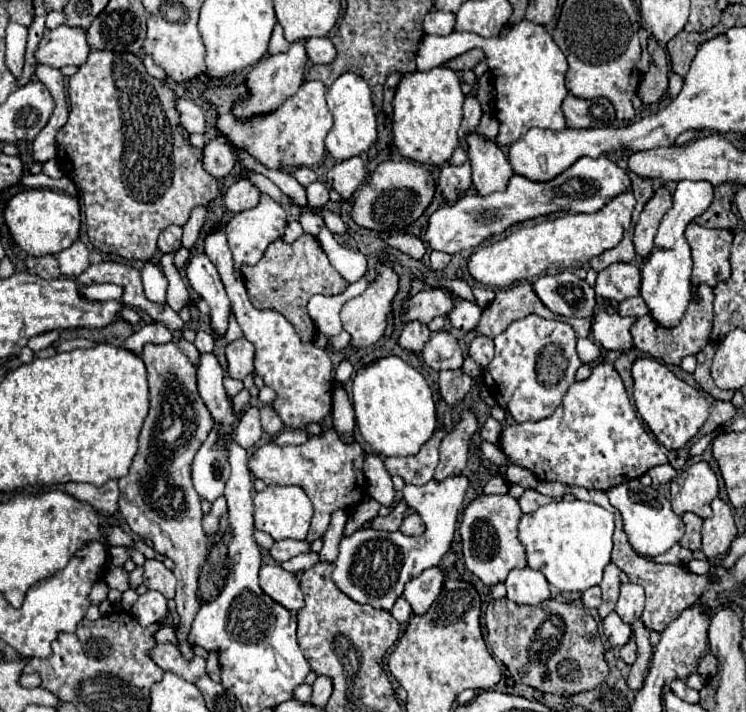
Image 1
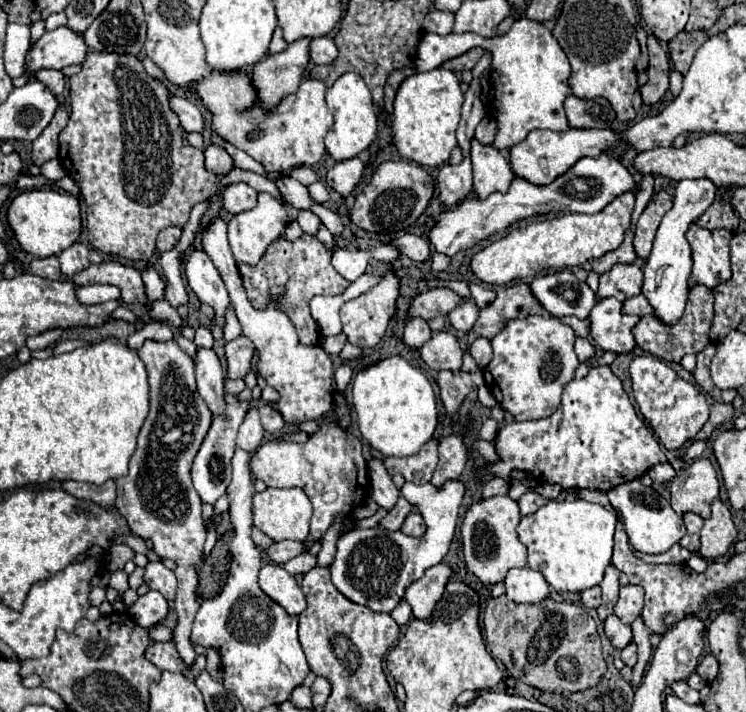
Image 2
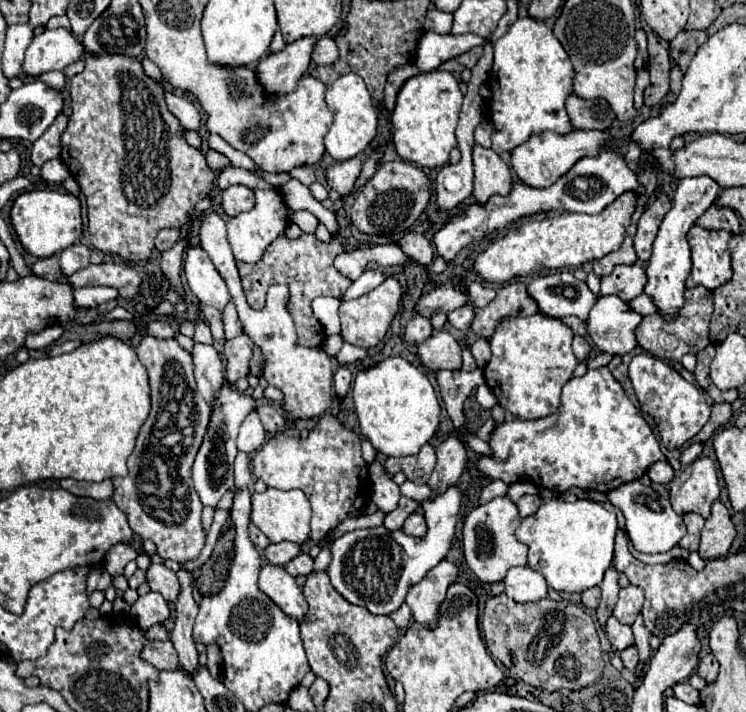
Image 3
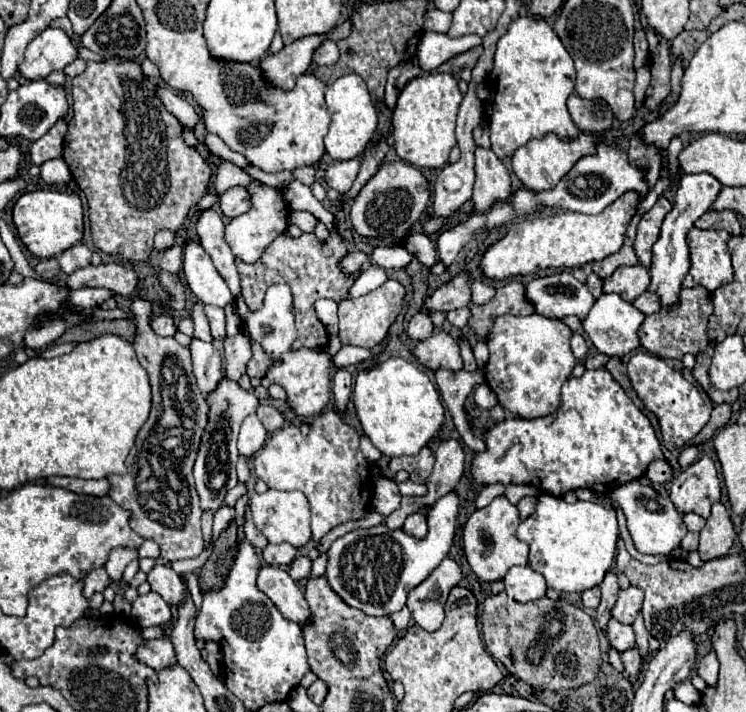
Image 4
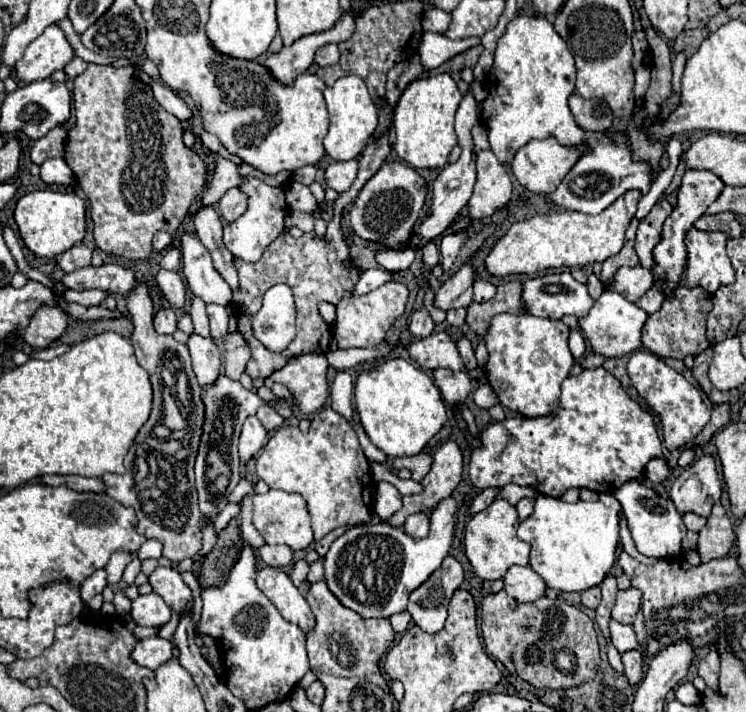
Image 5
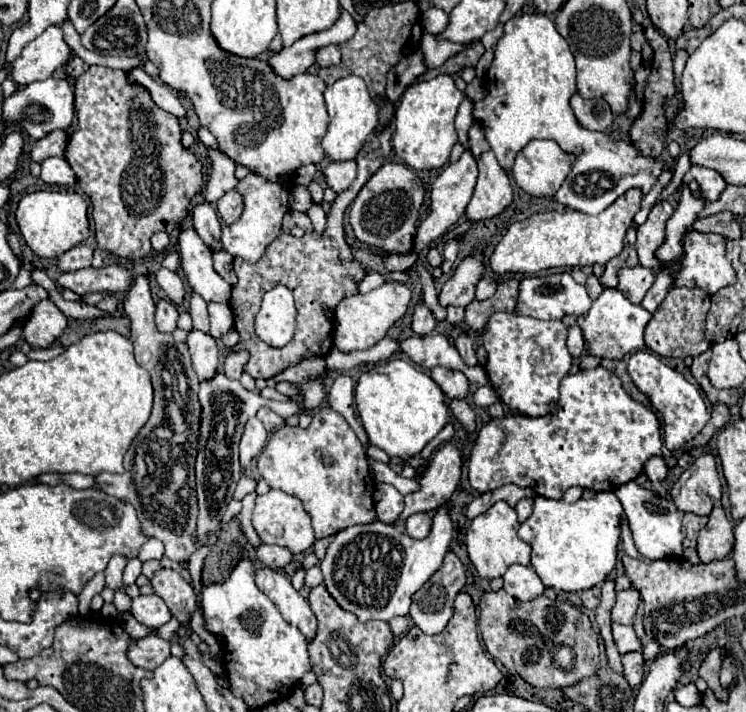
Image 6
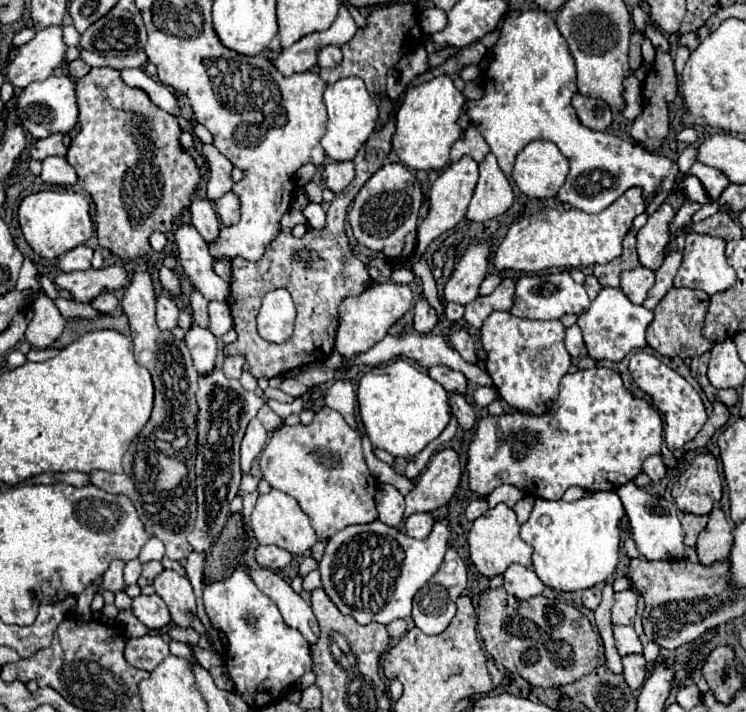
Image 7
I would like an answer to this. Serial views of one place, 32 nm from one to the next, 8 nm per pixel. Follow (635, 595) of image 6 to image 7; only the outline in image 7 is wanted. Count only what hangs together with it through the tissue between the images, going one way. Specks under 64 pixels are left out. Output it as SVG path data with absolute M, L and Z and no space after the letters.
M634 588L616 592L616 604L612 608L612 624L634 624L638 592Z

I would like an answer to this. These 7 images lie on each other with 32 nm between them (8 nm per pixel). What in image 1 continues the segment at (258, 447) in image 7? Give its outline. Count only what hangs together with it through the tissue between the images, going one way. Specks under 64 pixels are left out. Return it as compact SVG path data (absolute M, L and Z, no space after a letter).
M250 406L242 412L240 416L240 424L236 428L236 436L234 440L242 446L242 448L252 448L262 436L262 426L260 426L260 412L256 406Z

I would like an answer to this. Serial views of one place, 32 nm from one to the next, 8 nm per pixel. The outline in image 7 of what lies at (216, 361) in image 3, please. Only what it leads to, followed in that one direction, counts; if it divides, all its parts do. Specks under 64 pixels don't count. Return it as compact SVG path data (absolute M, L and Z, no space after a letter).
M192 324L192 328L186 332L186 344L190 348L194 368L198 370L198 374L204 376L212 372L212 368L216 366L216 352L218 352L216 336L210 330Z

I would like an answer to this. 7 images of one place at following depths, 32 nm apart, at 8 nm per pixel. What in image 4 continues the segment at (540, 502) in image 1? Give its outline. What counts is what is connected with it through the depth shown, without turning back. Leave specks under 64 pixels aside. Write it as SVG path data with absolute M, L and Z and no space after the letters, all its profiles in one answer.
M524 496L516 506L518 506L518 512L520 512L520 518L528 518L534 510L536 510L536 496Z

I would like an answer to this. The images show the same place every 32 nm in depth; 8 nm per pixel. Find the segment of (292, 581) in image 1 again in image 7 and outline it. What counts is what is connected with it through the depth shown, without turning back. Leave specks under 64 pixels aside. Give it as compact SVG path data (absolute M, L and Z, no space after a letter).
M250 568L250 576L254 584L278 606L284 622L296 630L308 640L308 644L314 644L318 640L318 622L310 608L310 604L292 590L290 582L284 580L278 572L272 572L268 568Z

